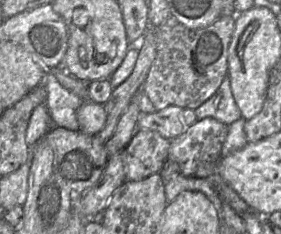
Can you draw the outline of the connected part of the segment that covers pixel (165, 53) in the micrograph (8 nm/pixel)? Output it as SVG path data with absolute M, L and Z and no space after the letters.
M174 16L155 28L157 55L142 85L156 111L168 106L195 110L219 88L228 73L228 50L235 29L235 16L221 16L211 25L189 29Z

